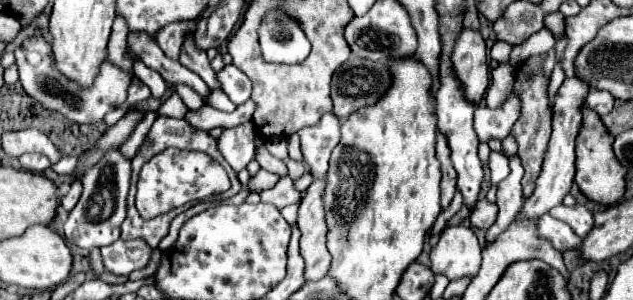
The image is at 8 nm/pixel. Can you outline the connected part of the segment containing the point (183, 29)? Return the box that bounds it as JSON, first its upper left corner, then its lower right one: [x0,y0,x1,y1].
[156,20,194,60]

